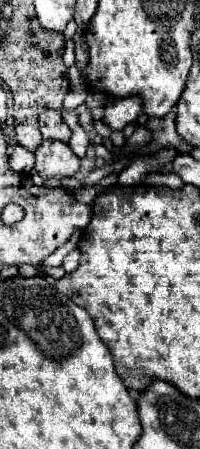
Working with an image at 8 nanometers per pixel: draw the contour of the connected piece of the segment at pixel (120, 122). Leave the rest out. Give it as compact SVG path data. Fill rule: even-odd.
M123 97L123 99L111 99L109 105L105 107L105 115L103 121L111 127L111 129L125 129L127 125L135 123L135 119L139 117L139 113L143 111L143 99L141 97Z

